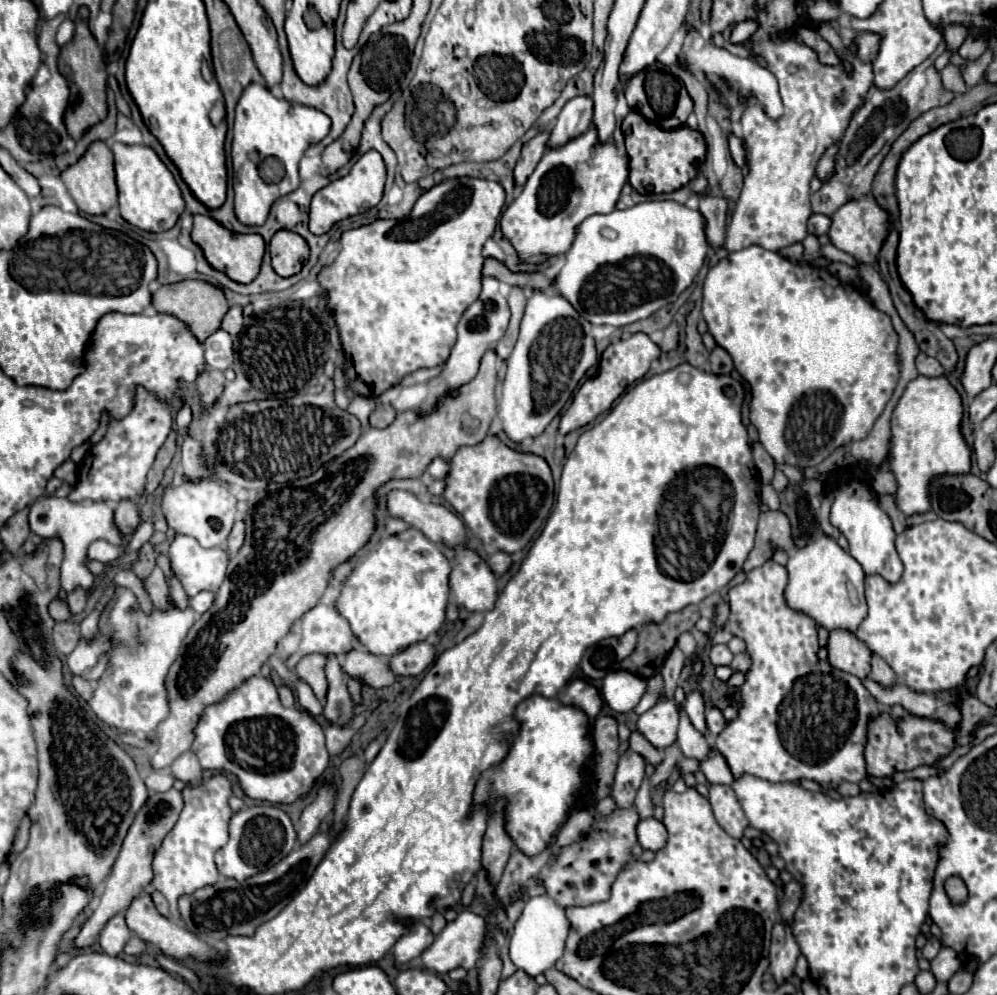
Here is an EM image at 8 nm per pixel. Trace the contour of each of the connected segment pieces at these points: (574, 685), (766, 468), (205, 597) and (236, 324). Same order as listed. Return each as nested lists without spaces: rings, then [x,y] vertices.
[[[583,680],[571,682],[571,684],[567,686],[565,696],[561,698],[561,702],[563,702],[563,704],[579,706],[581,710],[585,710],[585,714],[587,714],[591,720],[595,720],[595,716],[597,716],[599,710],[601,710],[601,704],[603,704],[599,692],[597,692],[591,684],[587,684],[587,682],[583,682]]]
[[[755,444],[753,446],[753,460],[755,460],[755,466],[759,470],[759,476],[761,476],[761,482],[763,484],[769,484],[773,480],[773,458],[765,452],[765,448],[761,444]]]
[[[199,592],[197,596],[193,596],[193,598],[189,600],[189,606],[191,606],[197,614],[207,612],[211,604],[213,604],[213,592]]]
[[[231,306],[221,322],[221,328],[225,332],[229,332],[231,336],[235,336],[243,326],[243,312],[241,312],[241,306]]]

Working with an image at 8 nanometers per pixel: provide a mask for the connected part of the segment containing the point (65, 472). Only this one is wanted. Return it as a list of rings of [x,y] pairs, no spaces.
[[[65,460],[57,470],[55,470],[55,474],[53,476],[57,476],[59,480],[63,480],[63,482],[69,482],[71,486],[77,482],[77,466],[75,466],[75,462],[73,460]]]

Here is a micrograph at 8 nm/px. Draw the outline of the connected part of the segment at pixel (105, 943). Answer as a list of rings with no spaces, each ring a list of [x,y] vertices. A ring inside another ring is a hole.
[[[119,912],[119,914],[113,916],[113,918],[105,924],[105,928],[101,930],[101,934],[99,934],[99,944],[101,944],[101,948],[103,948],[105,954],[117,956],[117,954],[125,948],[125,944],[127,944],[129,938],[131,938],[131,930],[129,930],[129,926],[125,924],[125,914]]]

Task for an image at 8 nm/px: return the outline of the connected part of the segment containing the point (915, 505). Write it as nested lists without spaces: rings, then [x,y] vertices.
[[[945,376],[915,378],[901,396],[891,416],[891,470],[897,478],[897,508],[907,514],[927,512],[931,508],[927,484],[935,474],[965,474],[971,470],[971,452],[959,432],[963,416],[961,398]]]

